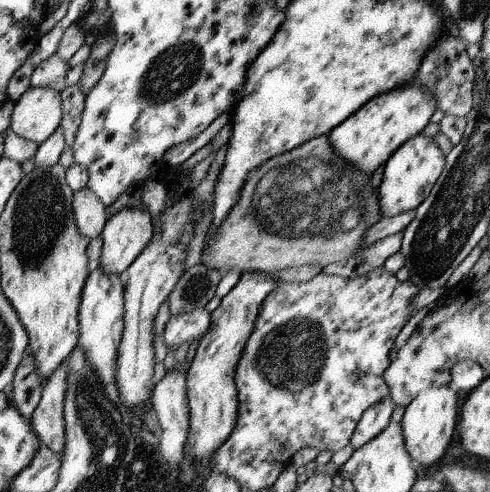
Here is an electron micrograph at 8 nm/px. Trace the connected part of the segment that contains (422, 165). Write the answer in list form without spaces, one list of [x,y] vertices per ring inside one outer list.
[[[420,133],[398,147],[384,165],[378,189],[378,206],[384,218],[414,211],[420,206],[434,186],[445,165],[445,154],[436,146],[433,137]]]

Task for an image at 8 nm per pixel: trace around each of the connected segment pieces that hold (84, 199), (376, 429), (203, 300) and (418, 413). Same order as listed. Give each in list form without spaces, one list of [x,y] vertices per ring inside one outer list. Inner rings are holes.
[[[85,187],[74,192],[73,208],[79,232],[90,240],[100,238],[109,218],[106,215],[107,206],[100,198],[90,188]]]
[[[388,395],[386,398],[382,398],[376,406],[371,406],[364,412],[363,418],[359,420],[351,438],[354,451],[362,448],[364,444],[368,444],[370,440],[374,440],[382,430],[388,428],[390,416],[395,407],[396,404],[392,402],[392,397]]]
[[[194,265],[186,270],[168,300],[170,315],[176,317],[194,310],[204,310],[216,295],[220,278],[222,274],[219,270],[210,270],[204,265]]]
[[[451,385],[432,386],[432,388],[428,388],[428,392],[420,392],[405,408],[400,422],[402,432],[404,432],[404,446],[415,465],[427,468],[436,462],[442,462],[447,455],[456,424],[459,422],[460,403],[459,394]]]

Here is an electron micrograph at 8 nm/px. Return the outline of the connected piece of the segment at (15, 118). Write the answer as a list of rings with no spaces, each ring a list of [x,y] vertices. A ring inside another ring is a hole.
[[[30,87],[15,103],[9,126],[17,136],[43,144],[63,122],[60,94],[50,88]]]

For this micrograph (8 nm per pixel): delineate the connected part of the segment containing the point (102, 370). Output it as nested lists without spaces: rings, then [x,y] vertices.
[[[97,267],[91,276],[87,277],[86,287],[83,289],[82,306],[79,308],[79,326],[81,334],[79,344],[87,359],[99,374],[103,382],[105,393],[123,414],[131,413],[119,404],[119,390],[115,384],[115,373],[118,367],[119,345],[122,343],[123,328],[126,326],[126,287],[117,273],[107,273]]]

